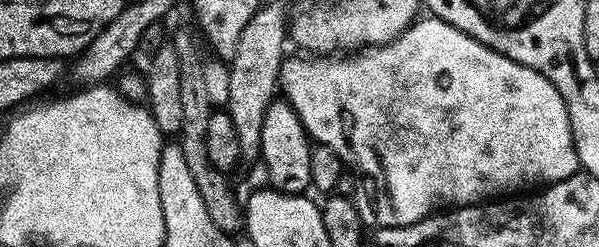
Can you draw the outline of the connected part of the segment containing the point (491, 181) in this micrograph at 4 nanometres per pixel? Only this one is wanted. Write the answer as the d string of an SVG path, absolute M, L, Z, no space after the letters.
M433 16L419 17L400 36L380 46L365 47L361 52L350 52L345 56L298 57L302 58L290 56L282 63L282 71L278 76L281 97L297 112L306 133L317 145L332 148L332 152L336 152L336 156L340 156L340 160L349 169L351 166L358 173L358 211L367 227L396 228L416 224L430 217L432 212L441 211L443 208L472 206L481 203L483 199L510 196L515 192L522 192L525 186L545 188L579 173L578 153L572 140L570 117L564 100L560 92L556 92L554 85L540 72L498 53L497 50L491 50L444 20Z

